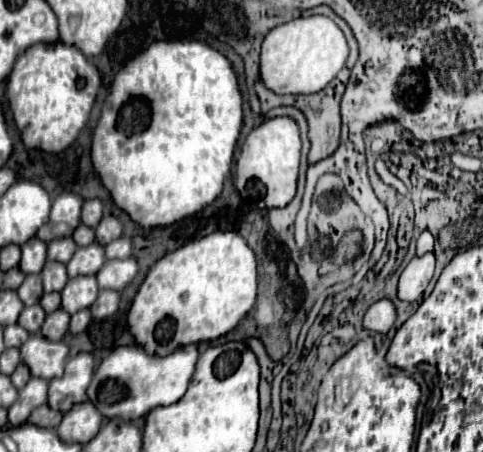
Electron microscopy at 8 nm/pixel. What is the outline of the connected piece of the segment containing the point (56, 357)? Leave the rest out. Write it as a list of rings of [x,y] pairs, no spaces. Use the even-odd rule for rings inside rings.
[[[31,335],[21,347],[21,357],[31,369],[33,377],[53,379],[63,375],[63,365],[67,361],[67,345],[63,341],[47,341],[41,335]]]

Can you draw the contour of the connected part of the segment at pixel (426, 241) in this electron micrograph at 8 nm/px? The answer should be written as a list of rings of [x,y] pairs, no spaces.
[[[423,231],[423,233],[419,235],[419,239],[417,239],[416,255],[421,257],[427,253],[427,251],[433,251],[433,243],[435,243],[433,235],[431,235],[429,231]]]

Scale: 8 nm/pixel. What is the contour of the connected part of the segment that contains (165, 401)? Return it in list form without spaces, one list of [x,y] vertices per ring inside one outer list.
[[[139,345],[117,347],[111,351],[109,357],[101,361],[99,369],[93,373],[93,381],[87,389],[89,401],[99,409],[103,417],[137,421],[139,417],[145,417],[153,407],[171,405],[183,397],[195,371],[197,359],[199,359],[197,345],[175,349],[165,357],[147,355],[145,349]]]

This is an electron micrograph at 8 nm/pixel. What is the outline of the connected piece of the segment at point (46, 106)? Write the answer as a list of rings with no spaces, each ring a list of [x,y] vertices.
[[[61,41],[53,45],[31,45],[19,55],[19,61],[15,61],[7,83],[7,99],[23,143],[49,153],[67,149],[85,127],[99,85],[101,77],[97,67],[77,47]]]

